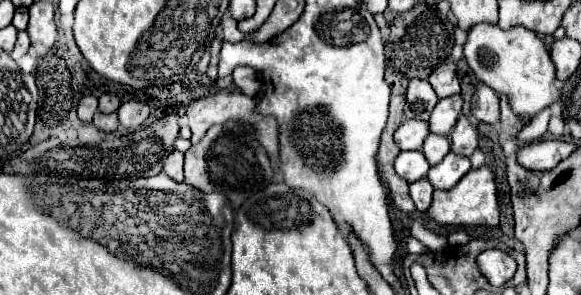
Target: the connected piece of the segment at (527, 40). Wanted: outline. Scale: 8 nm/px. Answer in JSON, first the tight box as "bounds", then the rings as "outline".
{"bounds":[465,24,559,120],"outline":[[[493,24],[473,26],[465,44],[465,58],[475,76],[497,94],[505,94],[513,112],[523,120],[531,120],[543,108],[549,108],[559,100],[559,90],[555,88],[555,64],[549,58],[549,50],[537,34],[523,26],[513,30],[501,30]]]}

